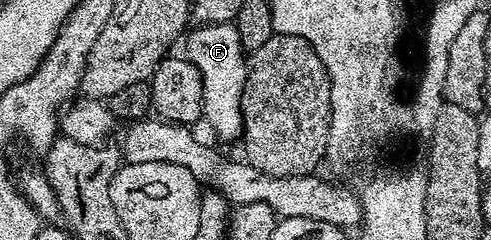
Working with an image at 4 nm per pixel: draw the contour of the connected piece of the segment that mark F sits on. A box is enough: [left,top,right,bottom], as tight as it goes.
[185,22,247,140]

